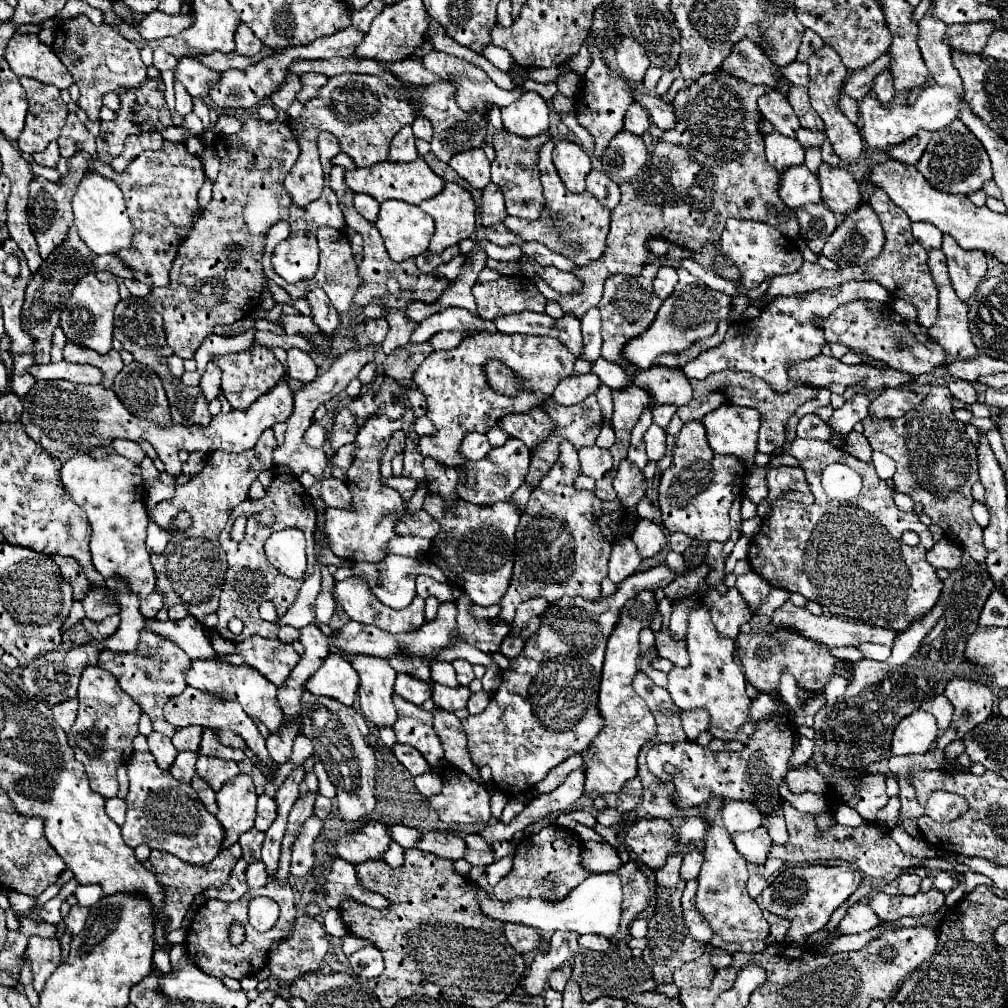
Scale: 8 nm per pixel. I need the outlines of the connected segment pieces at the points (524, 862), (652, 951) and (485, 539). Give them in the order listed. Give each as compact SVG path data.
M546 826L538 834L524 838L514 852L514 868L494 886L494 896L502 902L512 898L544 898L546 902L560 902L580 882L588 878L588 870L580 862L580 836L562 826Z
M670 854L666 860L666 866L656 870L656 914L648 920L648 946L642 952L642 960L646 962L646 966L652 966L652 978L656 978L656 982L660 984L670 984L672 982L672 974L676 968L680 968L682 964L696 960L704 954L704 944L694 940L688 934L688 928L682 920L682 908L680 908L680 896L684 892L684 880L680 880L680 864L682 864L682 856L678 854Z
M426 494L424 510L442 526L426 552L426 560L438 564L450 582L456 584L458 580L474 604L498 604L510 586L514 566L514 532L520 522L520 512L510 500L496 502L492 506L478 506L460 500L450 512L442 512L442 508L444 502L438 494Z

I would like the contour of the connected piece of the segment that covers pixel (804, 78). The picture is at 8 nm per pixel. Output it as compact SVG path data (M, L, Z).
M792 62L792 64L784 66L782 70L784 70L784 76L788 76L794 86L808 86L810 76L808 76L808 64L806 62Z

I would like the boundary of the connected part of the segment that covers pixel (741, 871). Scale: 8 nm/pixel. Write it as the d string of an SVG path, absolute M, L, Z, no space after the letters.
M712 798L712 802L706 804L706 816L710 820L708 836L706 836L706 850L704 850L704 864L698 876L698 892L696 892L696 906L708 926L714 934L718 934L726 942L746 942L746 940L760 940L768 942L768 922L762 916L762 910L758 904L748 896L746 892L746 880L748 880L748 868L746 860L736 848L732 846L732 840L728 832L724 830L718 810L722 808L720 798Z

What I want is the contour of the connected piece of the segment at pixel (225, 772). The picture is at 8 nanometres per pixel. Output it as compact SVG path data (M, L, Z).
M198 758L196 762L196 772L202 776L216 792L238 774L238 764L236 762L224 762L222 758Z

